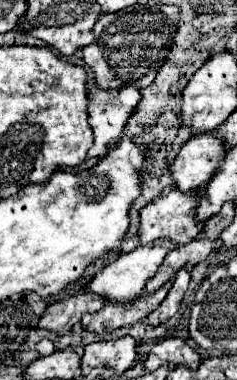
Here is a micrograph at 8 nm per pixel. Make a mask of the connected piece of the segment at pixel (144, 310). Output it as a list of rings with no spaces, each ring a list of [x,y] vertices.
[[[172,281],[164,283],[154,293],[146,293],[146,295],[138,297],[138,301],[128,301],[126,305],[116,303],[116,301],[108,301],[102,311],[86,313],[82,317],[82,327],[88,331],[102,333],[102,331],[112,331],[112,329],[142,321],[164,301],[170,287],[172,287]]]

